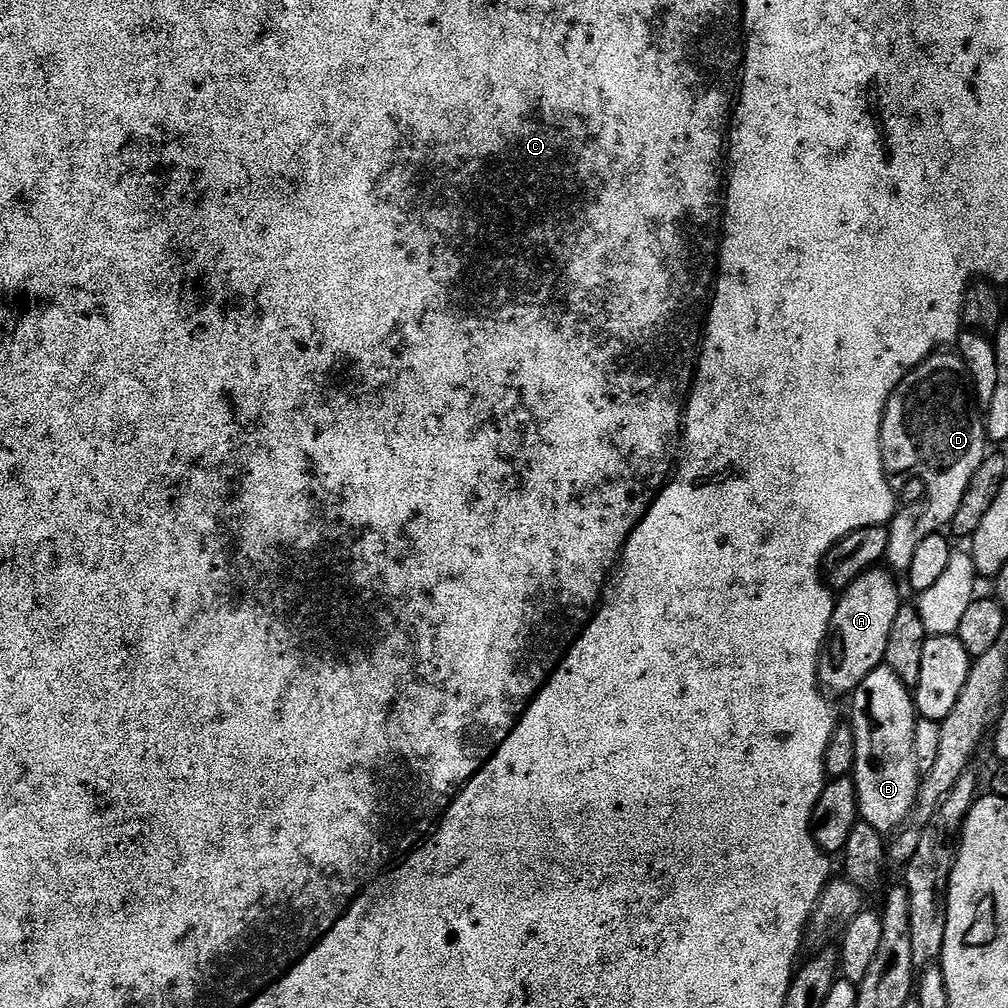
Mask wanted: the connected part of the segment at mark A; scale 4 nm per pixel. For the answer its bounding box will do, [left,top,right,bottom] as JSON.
[820,566,902,693]

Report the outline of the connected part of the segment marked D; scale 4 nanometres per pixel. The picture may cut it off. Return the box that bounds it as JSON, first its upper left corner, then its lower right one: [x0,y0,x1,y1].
[880,350,986,574]

